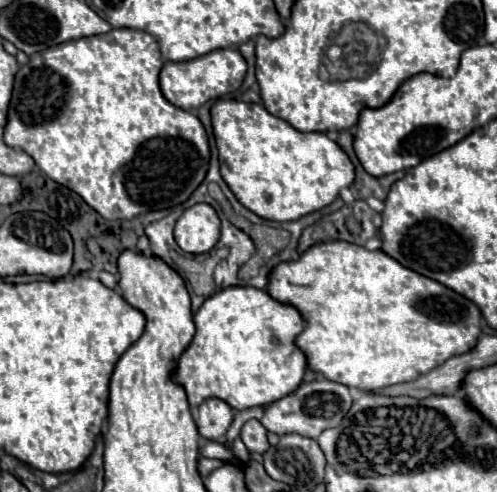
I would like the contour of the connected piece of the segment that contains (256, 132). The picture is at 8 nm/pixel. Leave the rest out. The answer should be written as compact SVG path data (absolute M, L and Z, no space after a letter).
M219 98L215 106L211 106L211 124L213 116L215 116L213 132L219 152L221 176L231 188L231 192L237 196L237 200L261 218L273 222L297 220L305 214L311 214L331 204L339 194L339 190L355 180L355 168L349 156L333 140L329 140L323 132L299 132L289 122L269 114L261 104Z

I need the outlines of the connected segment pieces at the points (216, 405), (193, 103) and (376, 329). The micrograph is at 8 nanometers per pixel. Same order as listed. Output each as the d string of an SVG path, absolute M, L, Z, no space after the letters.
M211 398L205 400L195 412L195 424L203 438L207 440L219 440L227 434L231 422L233 422L233 410L227 402Z
M223 48L187 62L165 62L159 74L159 84L163 96L173 106L183 110L195 110L213 98L219 98L227 92L235 92L241 86L245 72L247 72L247 62L241 56L241 52L233 48Z
M319 242L297 260L279 262L269 272L265 292L273 300L299 310L305 328L295 338L295 346L305 354L307 366L331 382L359 390L377 392L379 388L411 382L445 360L469 352L481 334L481 312L471 300L401 266L381 250L371 252L349 242Z

